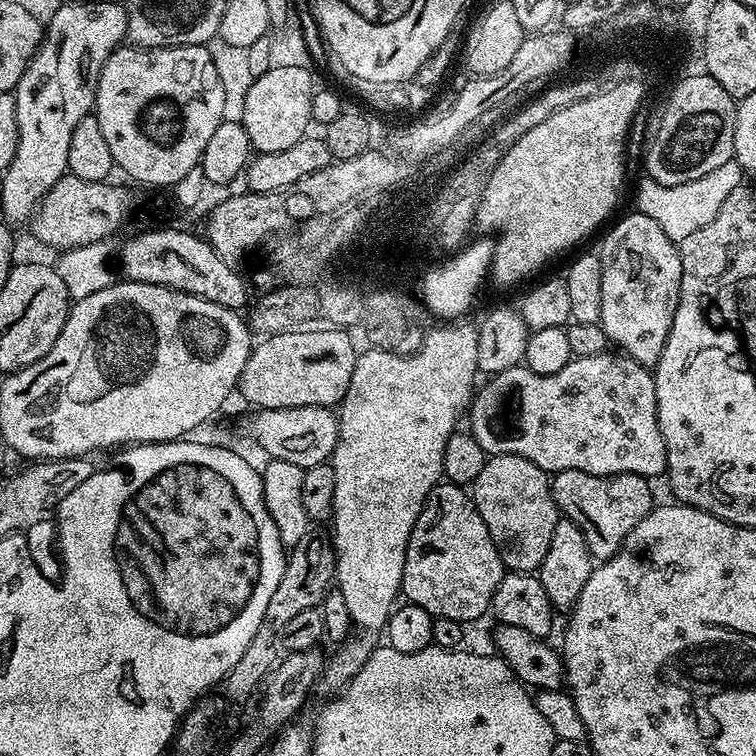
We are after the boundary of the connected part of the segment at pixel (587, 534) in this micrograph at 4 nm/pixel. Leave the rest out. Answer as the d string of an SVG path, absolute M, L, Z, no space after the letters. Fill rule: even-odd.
M562 470L555 473L551 477L551 481L552 497L556 503L556 509L560 511L563 519L574 522L574 526L578 526L578 530L582 530L582 538L586 538L586 546L590 550L593 561L596 562L609 560L624 544L630 530L634 530L634 526L638 526L638 522L642 522L642 518L646 518L646 514L654 507L652 488L648 485L651 483L647 476L630 474L629 472L613 476L595 476L594 474L586 474L582 470Z

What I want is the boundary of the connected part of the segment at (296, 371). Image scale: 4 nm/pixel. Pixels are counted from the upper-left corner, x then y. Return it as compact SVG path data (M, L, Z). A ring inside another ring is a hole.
M321 330L309 333L278 333L261 339L255 345L240 375L239 395L244 395L253 409L262 408L297 408L298 406L322 406L332 408L344 399L350 386L350 378L354 378L354 366L358 349L347 331Z

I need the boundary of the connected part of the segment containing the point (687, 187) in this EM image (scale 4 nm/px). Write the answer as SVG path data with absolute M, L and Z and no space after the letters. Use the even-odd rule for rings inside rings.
M733 158L730 162L718 166L718 170L710 170L710 174L694 178L694 182L682 182L678 186L662 186L647 178L641 180L641 184L636 188L635 211L646 214L646 218L654 218L654 222L662 226L662 234L679 242L690 238L694 230L702 230L702 226L714 222L714 214L718 214L722 202L726 202L726 197L745 183L746 173Z

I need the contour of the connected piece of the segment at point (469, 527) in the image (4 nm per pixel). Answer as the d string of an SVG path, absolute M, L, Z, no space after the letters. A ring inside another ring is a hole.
M436 484L422 506L422 514L418 514L418 522L414 522L414 530L406 546L406 562L400 583L403 599L407 603L422 606L422 610L426 610L433 618L441 616L469 622L479 616L489 615L494 590L498 590L498 582L504 577L505 571L490 538L490 530L486 530L486 522L482 522L482 514L478 514L471 495L458 484Z

